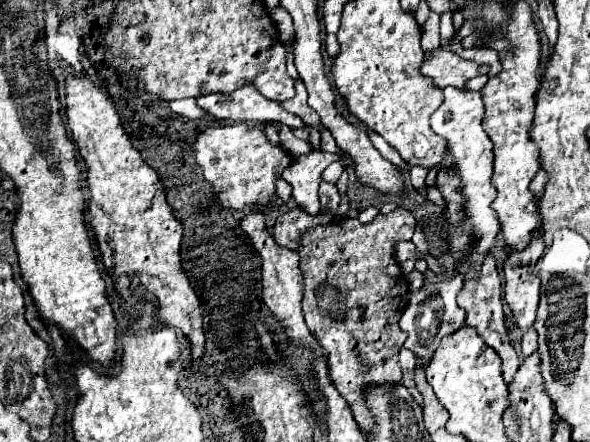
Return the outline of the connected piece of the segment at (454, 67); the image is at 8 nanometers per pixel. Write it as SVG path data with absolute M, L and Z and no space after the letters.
M437 51L433 57L423 61L421 67L423 77L429 77L435 87L445 89L445 87L455 87L455 89L465 89L465 83L477 75L489 73L489 67L483 63L467 61L457 57L453 51Z

